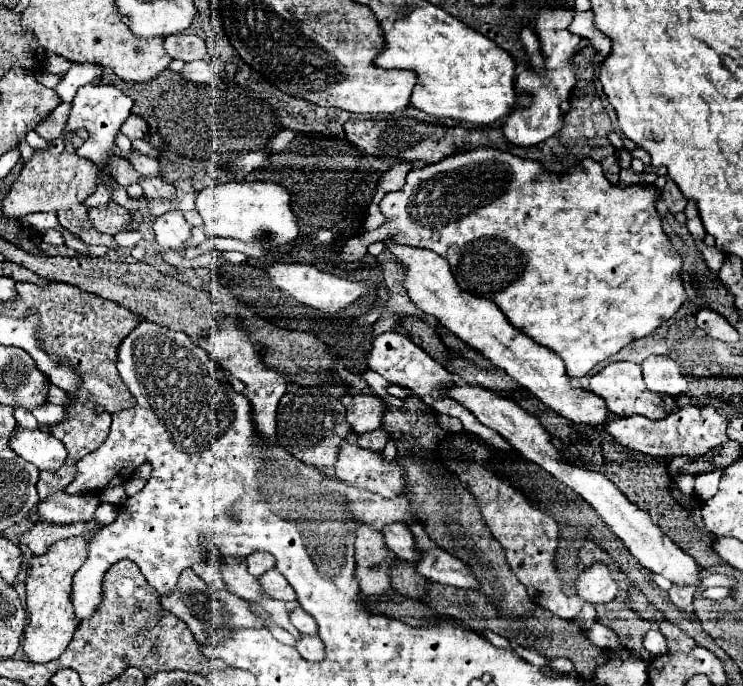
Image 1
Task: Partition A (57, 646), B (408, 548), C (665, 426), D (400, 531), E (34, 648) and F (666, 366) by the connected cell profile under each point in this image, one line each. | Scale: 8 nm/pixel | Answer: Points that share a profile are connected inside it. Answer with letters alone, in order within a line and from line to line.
A E
B D
C
F

